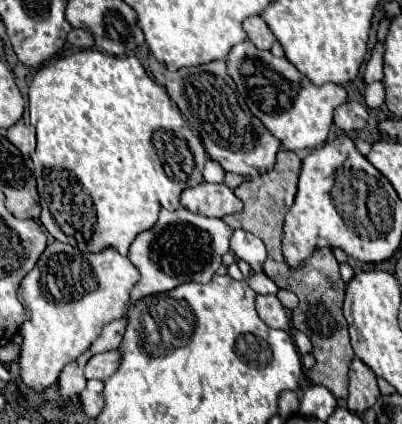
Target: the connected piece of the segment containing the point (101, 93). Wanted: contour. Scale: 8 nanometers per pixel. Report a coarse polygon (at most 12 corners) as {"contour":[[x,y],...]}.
{"contour":[[133,55],[37,71],[39,195],[127,255],[207,153]]}

